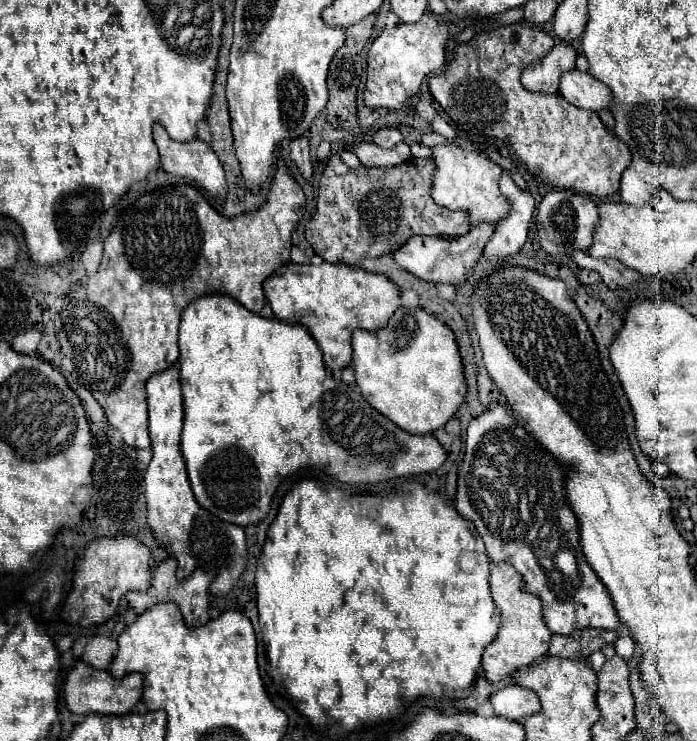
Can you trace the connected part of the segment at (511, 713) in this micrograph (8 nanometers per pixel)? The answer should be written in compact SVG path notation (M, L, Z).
M507 686L495 694L491 694L489 704L493 712L507 720L523 720L529 714L535 714L541 704L533 690L523 686Z

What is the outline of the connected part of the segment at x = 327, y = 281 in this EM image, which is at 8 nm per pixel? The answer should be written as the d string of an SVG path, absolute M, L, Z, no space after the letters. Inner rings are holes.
M323 262L319 266L285 264L279 274L273 274L265 280L263 290L265 290L265 298L269 300L269 304L273 308L273 314L279 320L303 324L311 332L311 336L315 338L315 342L319 344L319 348L323 352L325 368L331 372L349 366L349 362L351 362L351 334L355 328L375 332L375 330L383 328L385 322L393 316L393 312L401 306L399 290L387 276L365 272L361 268L347 266L347 264L329 264L329 262Z

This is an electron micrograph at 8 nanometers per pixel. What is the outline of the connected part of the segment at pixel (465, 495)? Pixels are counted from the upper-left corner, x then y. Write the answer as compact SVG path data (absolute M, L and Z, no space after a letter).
M505 404L489 408L481 416L473 418L467 428L465 444L467 448L463 466L459 470L455 506L463 518L475 524L479 536L487 546L489 558L493 562L505 560L517 568L517 572L525 580L525 588L543 600L543 618L553 634L571 634L573 630L587 626L619 630L621 622L617 618L613 602L581 552L577 518L567 504L563 490L563 470L553 460L553 456L545 452L545 448L541 448L537 442L531 442L525 430L517 424L517 418L505 410Z

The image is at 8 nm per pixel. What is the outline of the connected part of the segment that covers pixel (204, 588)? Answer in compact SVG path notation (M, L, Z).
M167 558L167 560L163 560L163 562L157 564L157 568L155 568L155 572L153 572L153 582L151 582L149 590L145 590L145 592L135 592L135 590L131 590L131 592L127 592L127 600L129 600L129 606L131 606L137 614L141 614L143 610L151 608L151 606L157 604L157 602L175 602L175 604L181 608L187 626L193 626L193 628L195 628L195 626L203 626L203 624L209 622L209 602L211 602L209 586L211 586L211 582L215 580L213 576L215 576L213 572L195 570L189 578L179 580L179 578L177 578L177 560L175 560L175 558Z

